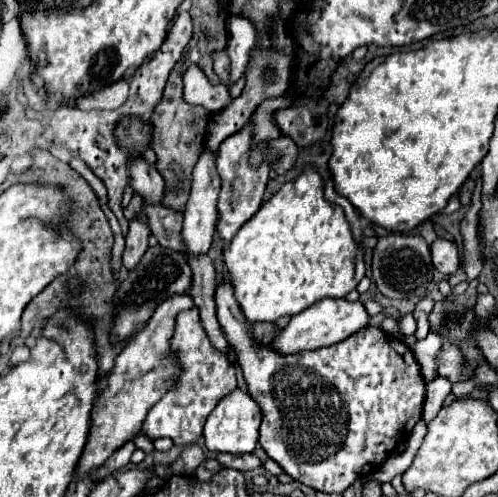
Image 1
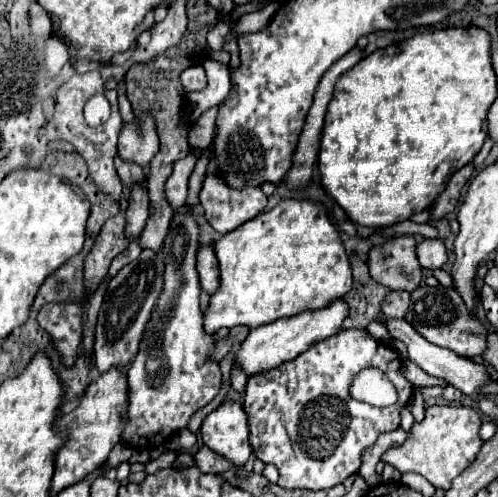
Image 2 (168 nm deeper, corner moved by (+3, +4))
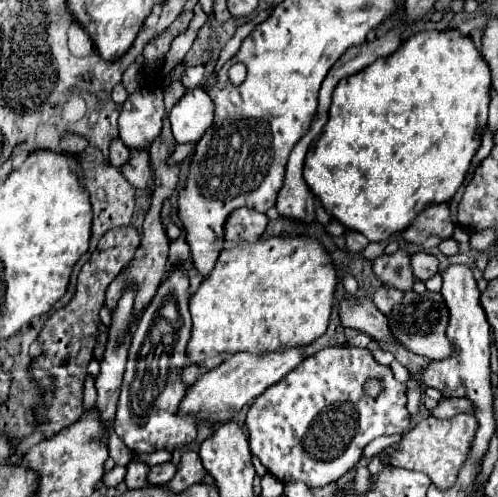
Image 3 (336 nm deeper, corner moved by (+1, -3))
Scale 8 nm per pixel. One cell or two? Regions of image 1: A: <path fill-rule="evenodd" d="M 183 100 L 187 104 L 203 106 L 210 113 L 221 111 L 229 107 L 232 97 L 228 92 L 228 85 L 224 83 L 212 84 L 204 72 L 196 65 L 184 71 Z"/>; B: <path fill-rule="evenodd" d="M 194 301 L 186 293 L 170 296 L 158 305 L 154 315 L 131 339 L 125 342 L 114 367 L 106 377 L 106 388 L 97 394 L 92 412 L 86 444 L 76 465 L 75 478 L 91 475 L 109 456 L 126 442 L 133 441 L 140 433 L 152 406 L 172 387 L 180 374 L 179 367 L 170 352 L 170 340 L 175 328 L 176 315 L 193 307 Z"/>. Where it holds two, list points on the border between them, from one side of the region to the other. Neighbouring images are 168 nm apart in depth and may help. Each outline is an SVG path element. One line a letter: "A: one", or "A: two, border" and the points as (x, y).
A: one
B: one

